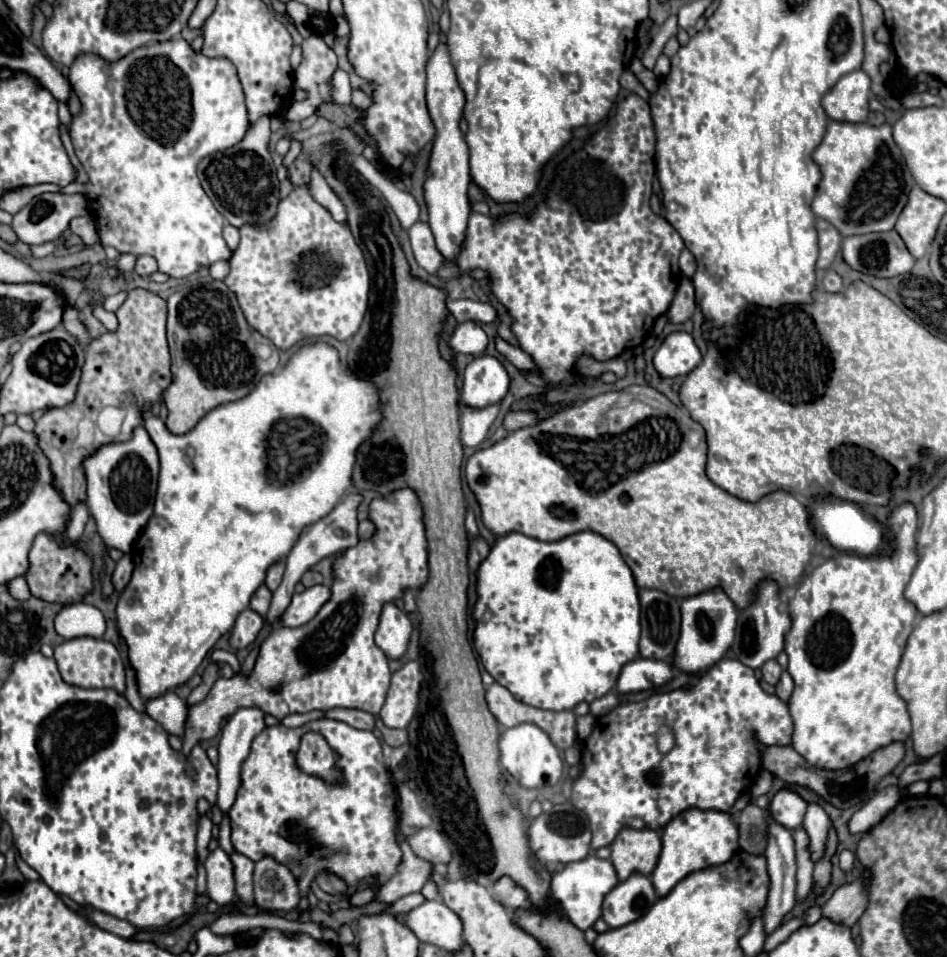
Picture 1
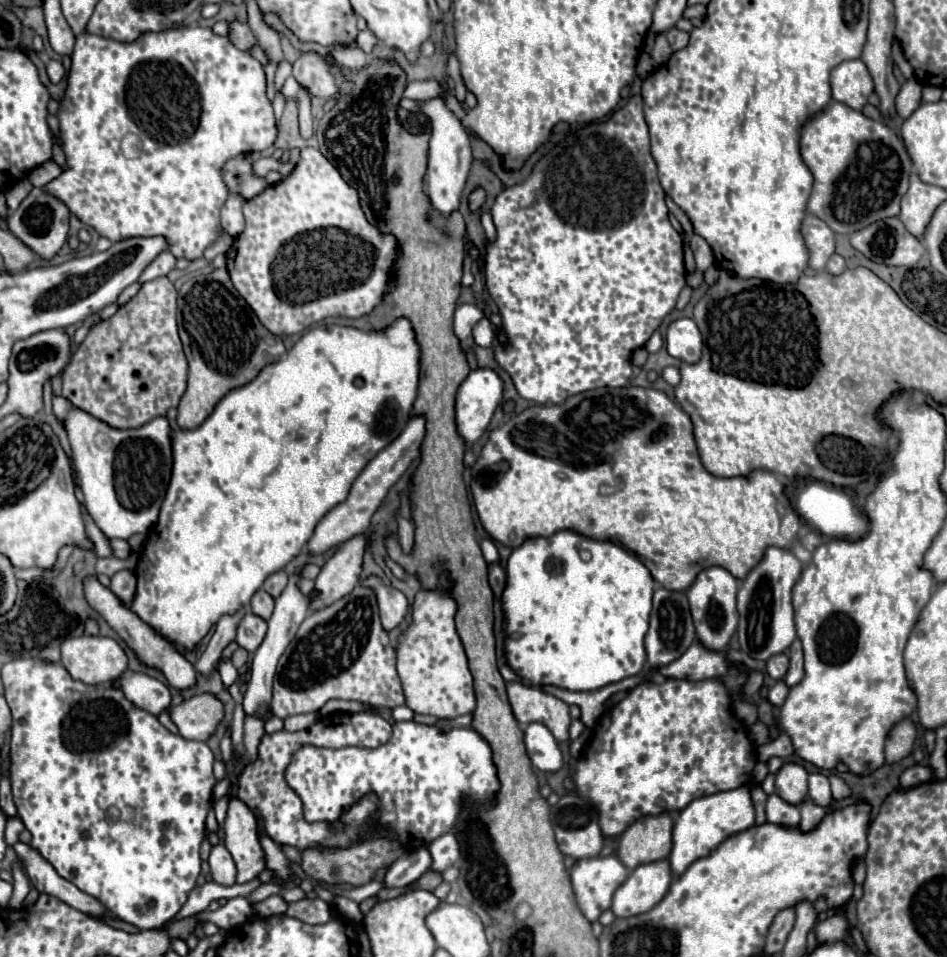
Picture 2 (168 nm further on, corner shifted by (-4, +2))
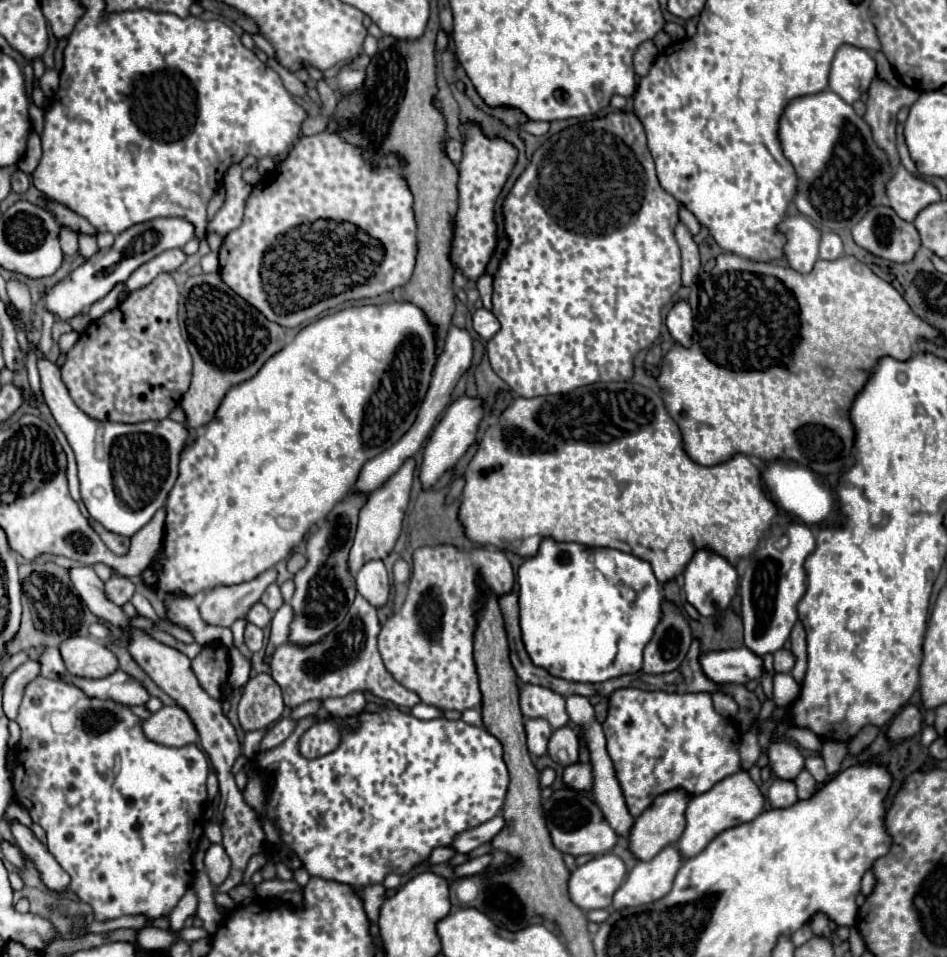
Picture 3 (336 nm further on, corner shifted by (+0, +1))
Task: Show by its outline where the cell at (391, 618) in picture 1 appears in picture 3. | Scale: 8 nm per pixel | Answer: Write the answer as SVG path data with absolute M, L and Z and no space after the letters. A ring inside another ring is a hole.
M382 560L366 562L356 574L356 590L362 594L372 606L384 608L390 600L390 582Z

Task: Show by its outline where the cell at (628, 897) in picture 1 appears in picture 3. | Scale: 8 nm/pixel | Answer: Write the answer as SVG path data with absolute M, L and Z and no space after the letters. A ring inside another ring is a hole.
M666 846L648 862L636 862L620 890L616 890L612 906L620 910L624 906L642 906L660 900L672 888L680 862L682 856L676 846Z

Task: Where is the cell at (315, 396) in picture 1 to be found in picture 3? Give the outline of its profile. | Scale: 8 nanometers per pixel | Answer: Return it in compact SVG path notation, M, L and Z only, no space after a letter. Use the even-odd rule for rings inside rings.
M390 302L384 306L346 308L336 314L328 314L308 324L306 328L302 328L288 346L284 346L280 352L268 358L268 362L258 370L254 378L232 386L232 390L228 390L228 394L224 396L224 402L218 406L212 422L208 422L208 426L202 430L202 434L194 438L192 444L184 446L180 454L178 480L174 488L170 490L166 506L164 506L166 520L164 520L162 554L158 558L160 570L156 570L158 580L150 588L154 592L164 592L164 594L196 596L196 594L204 594L212 590L212 586L234 586L236 582L250 582L252 578L258 578L264 570L270 570L280 560L288 558L292 550L304 540L308 530L316 522L326 518L332 506L348 494L364 462L388 450L396 440L400 440L408 432L408 428L414 424L418 406L424 400L424 394L428 390L434 364L436 364L434 326L428 326L428 320L422 314L422 310L410 302Z

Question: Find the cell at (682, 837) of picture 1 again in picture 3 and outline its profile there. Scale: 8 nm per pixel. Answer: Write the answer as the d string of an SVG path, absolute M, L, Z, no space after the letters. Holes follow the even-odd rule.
M746 770L734 776L728 776L722 782L718 782L712 790L690 798L688 808L686 808L686 828L684 828L682 838L676 844L680 856L694 858L696 854L700 854L700 850L704 850L704 846L714 836L718 836L726 828L732 828L732 826L738 826L738 824L744 824L756 818L762 812L762 806L764 806L764 798Z

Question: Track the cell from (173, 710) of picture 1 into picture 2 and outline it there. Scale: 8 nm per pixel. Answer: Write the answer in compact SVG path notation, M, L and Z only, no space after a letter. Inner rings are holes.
M126 671L114 681L114 687L120 689L124 697L128 697L128 701L132 701L138 709L144 709L152 715L158 715L170 707L168 687L146 673Z

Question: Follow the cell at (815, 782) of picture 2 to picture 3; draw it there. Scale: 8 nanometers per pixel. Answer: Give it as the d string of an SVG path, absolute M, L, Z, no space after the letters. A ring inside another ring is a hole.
M810 756L806 760L806 770L812 774L812 778L818 782L818 784L824 784L828 780L828 774L824 770L824 760L822 756Z

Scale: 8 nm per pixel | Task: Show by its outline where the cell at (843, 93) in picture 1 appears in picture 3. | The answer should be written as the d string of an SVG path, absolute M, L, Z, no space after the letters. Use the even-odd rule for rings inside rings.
M842 46L836 52L836 58L834 58L832 68L830 68L830 90L840 94L840 98L844 98L844 102L852 104L868 90L870 80L874 76L876 76L876 62L866 50L860 50L854 46Z

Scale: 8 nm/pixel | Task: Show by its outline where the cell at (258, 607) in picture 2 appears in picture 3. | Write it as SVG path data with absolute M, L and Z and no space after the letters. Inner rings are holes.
M262 602L254 604L254 606L252 606L252 610L248 612L248 622L256 624L256 626L260 626L260 628L268 626L268 624L270 624L270 620L272 620L272 612L270 612Z

